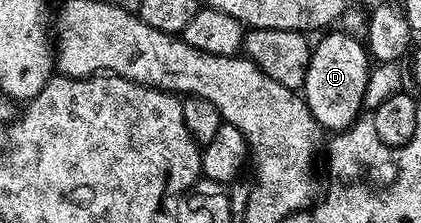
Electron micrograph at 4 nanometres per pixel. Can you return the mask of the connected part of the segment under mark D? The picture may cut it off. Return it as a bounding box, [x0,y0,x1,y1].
[303,31,371,134]

